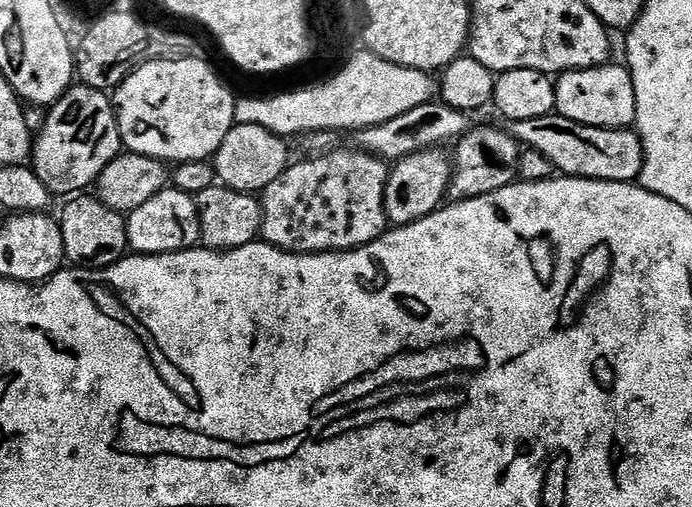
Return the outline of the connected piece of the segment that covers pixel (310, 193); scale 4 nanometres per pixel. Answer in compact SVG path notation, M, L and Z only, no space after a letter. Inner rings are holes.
M336 146L308 158L312 160L289 163L288 168L264 188L259 197L260 209L264 215L260 227L263 243L287 252L342 252L366 246L389 231L388 210L384 205L389 165L379 156L359 146L351 147Z

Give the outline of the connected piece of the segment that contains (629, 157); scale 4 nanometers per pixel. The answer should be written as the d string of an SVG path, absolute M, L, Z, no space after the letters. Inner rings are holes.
M553 114L542 118L526 118L515 121L510 131L524 148L533 148L546 154L556 167L557 173L566 176L579 176L582 180L613 180L614 182L639 181L644 165L644 146L639 132L632 128L599 128L598 126L582 126L578 122L570 122L570 118Z

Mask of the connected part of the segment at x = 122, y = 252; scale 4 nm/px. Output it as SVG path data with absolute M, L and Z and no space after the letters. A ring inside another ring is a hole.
M92 194L73 195L65 204L68 205L58 212L58 219L62 230L64 254L69 265L105 268L124 259L129 251L125 213L116 212Z

